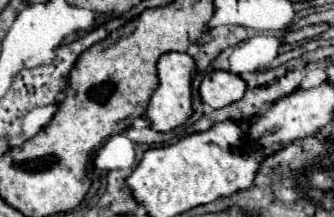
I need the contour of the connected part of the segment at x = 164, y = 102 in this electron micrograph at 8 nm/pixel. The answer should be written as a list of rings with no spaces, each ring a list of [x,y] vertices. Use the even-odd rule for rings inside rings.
[[[165,53],[157,63],[157,71],[159,71],[159,87],[151,95],[151,103],[145,115],[151,121],[151,129],[165,133],[183,125],[193,115],[193,103],[191,103],[193,85],[191,83],[193,83],[193,75],[197,73],[197,65],[195,65],[195,59],[187,53]]]

